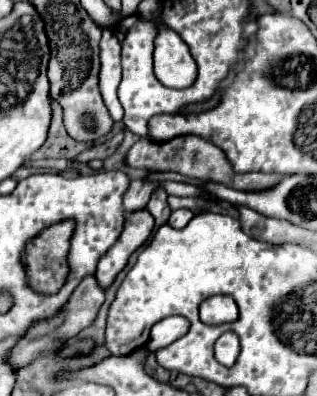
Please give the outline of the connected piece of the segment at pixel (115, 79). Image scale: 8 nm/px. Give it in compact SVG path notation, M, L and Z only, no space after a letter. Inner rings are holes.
M106 29L106 33L102 35L100 41L100 93L104 99L104 105L108 107L110 115L114 121L122 119L122 105L118 101L118 83L120 83L120 73L122 73L122 65L120 65L120 43L116 39L116 35Z

